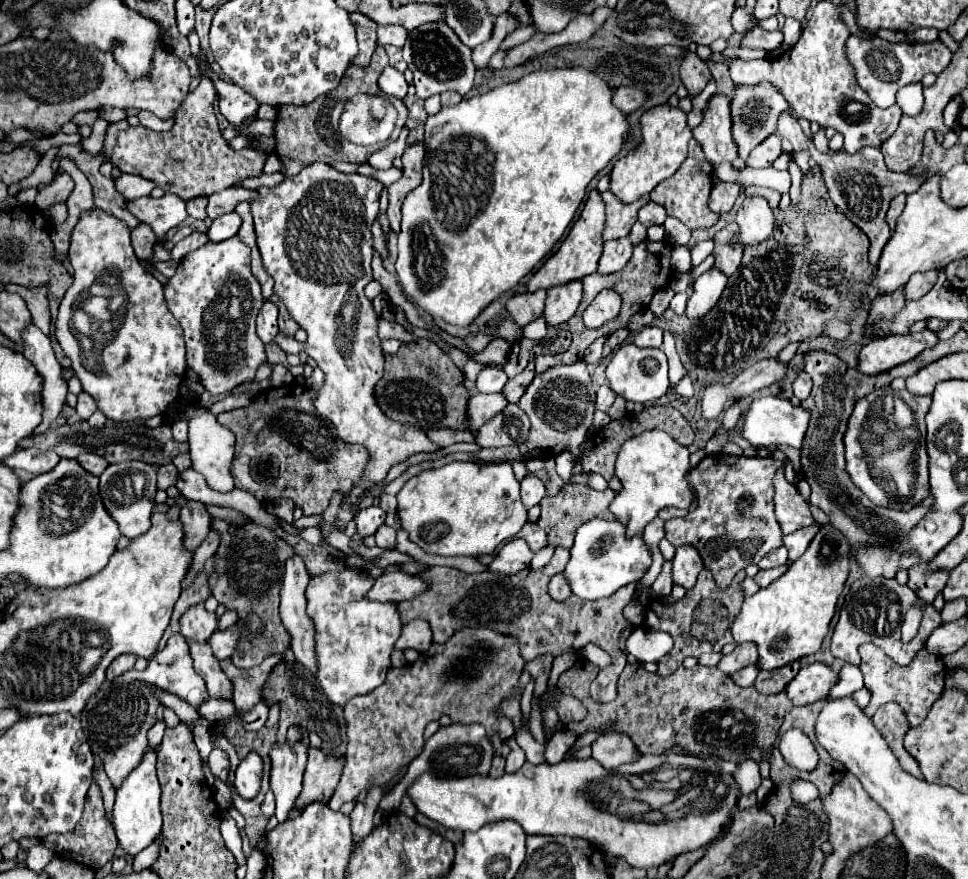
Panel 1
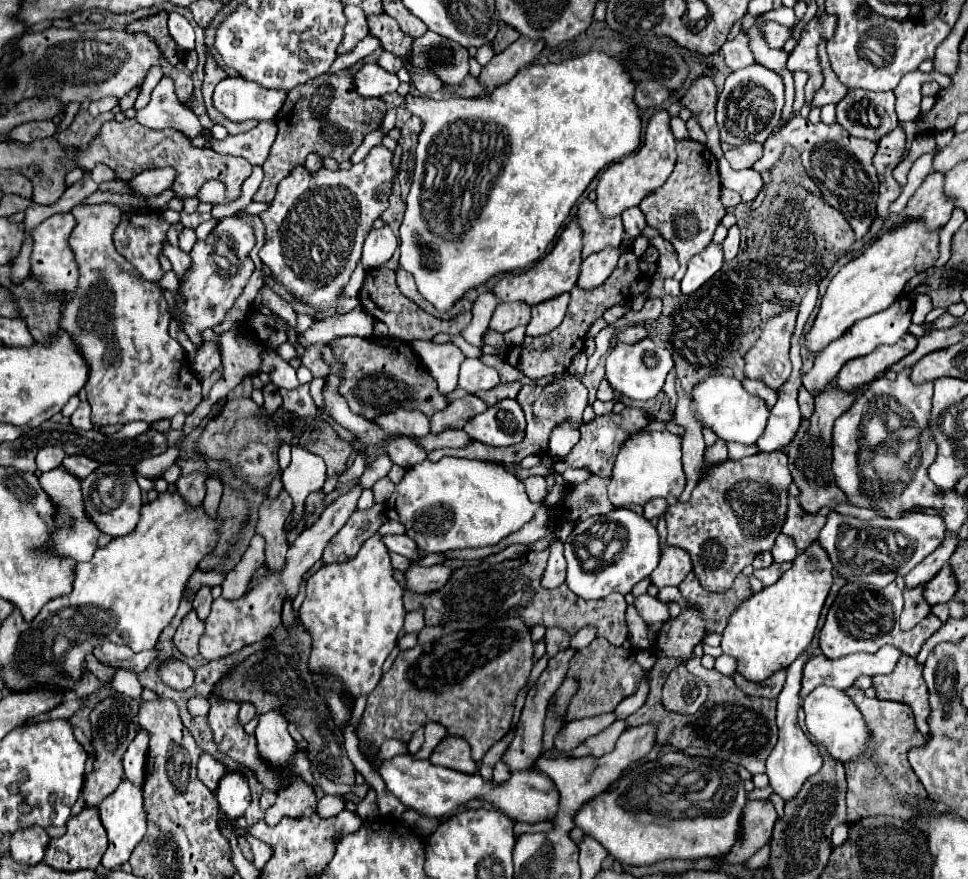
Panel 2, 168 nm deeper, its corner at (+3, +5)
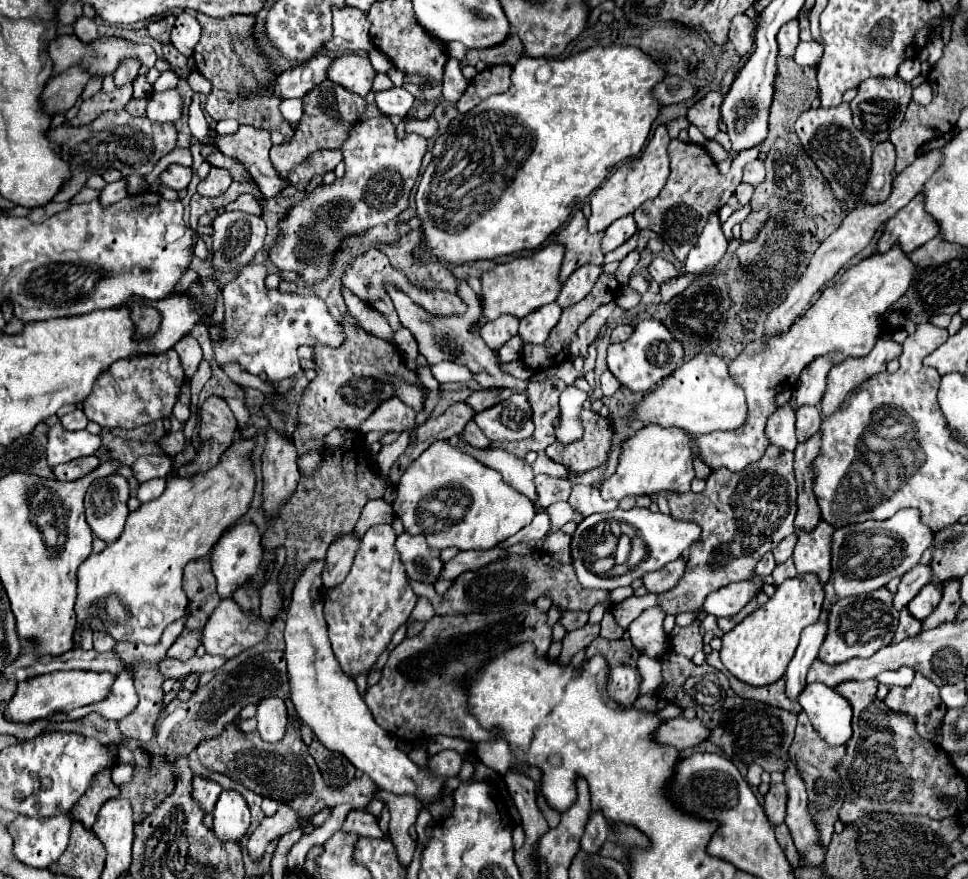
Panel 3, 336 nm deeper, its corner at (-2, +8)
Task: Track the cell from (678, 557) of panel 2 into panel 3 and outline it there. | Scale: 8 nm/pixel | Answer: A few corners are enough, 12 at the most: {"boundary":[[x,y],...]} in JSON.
{"boundary":[[683,559],[643,575],[649,593],[669,591],[683,577]]}

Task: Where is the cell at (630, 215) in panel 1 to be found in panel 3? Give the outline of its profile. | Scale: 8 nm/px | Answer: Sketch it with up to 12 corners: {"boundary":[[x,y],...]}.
{"boundary":[[581,211],[553,241],[565,247],[561,285],[581,265],[601,265],[601,233]]}

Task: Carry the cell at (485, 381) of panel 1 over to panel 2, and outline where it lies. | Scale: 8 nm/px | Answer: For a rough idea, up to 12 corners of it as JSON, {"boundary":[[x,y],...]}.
{"boundary":[[466,358],[458,386],[474,394],[494,388],[500,376],[476,358]]}

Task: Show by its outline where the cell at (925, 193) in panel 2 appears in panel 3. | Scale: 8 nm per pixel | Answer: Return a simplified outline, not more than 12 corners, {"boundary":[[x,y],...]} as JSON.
{"boundary":[[917,195],[887,221],[875,253],[899,245],[909,255],[939,227]]}

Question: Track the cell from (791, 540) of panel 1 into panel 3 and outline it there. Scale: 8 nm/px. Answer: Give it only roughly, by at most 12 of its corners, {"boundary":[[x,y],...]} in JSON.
{"boundary":[[797,535],[785,537],[775,549],[775,561],[783,563],[793,555]]}

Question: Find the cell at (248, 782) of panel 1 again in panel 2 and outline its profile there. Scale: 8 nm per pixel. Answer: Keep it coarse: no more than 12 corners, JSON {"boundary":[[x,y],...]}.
{"boundary":[[232,770],[218,786],[220,810],[230,820],[250,804],[248,778]]}

